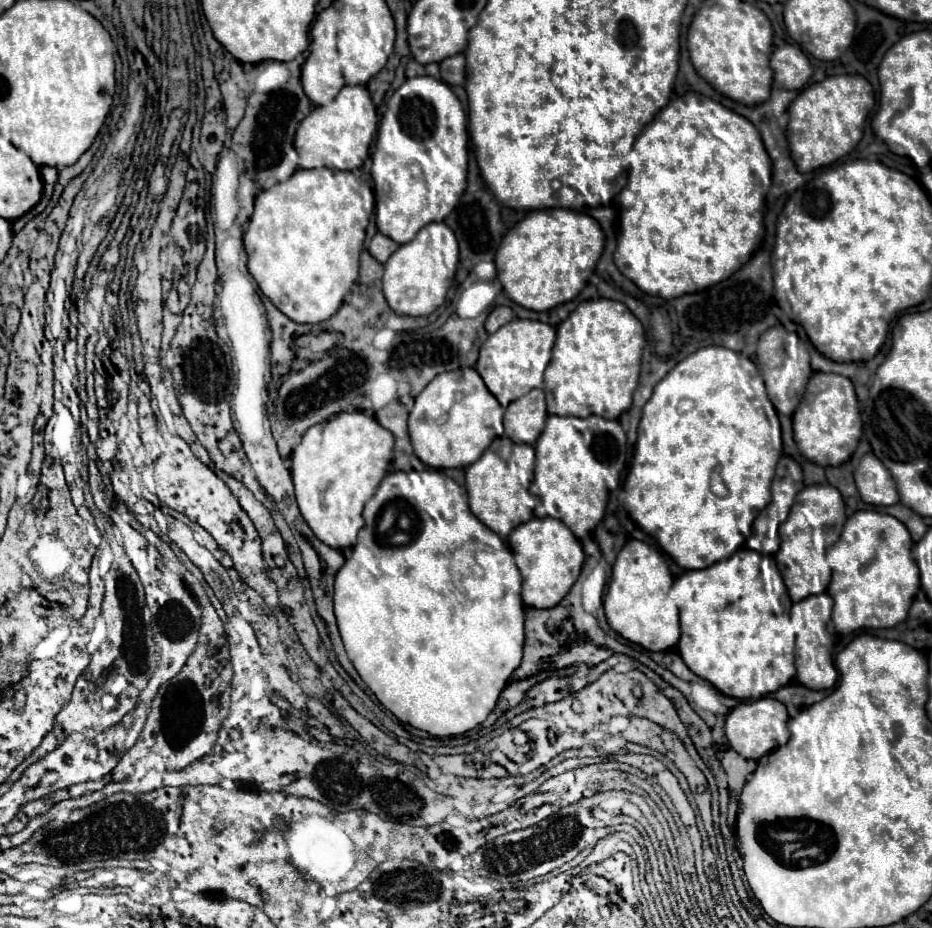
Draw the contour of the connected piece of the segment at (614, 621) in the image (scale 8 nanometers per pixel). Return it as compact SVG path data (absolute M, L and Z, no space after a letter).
M629 541L617 555L604 596L604 612L613 631L631 643L641 645L647 651L667 651L679 641L679 609L669 599L673 577L663 559L663 553L647 543Z

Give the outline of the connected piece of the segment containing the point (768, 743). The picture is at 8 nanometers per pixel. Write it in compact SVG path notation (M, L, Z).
M763 697L759 701L739 703L735 709L729 711L725 721L725 735L729 739L729 745L745 759L761 759L765 753L783 747L789 741L789 729L787 729L787 709L781 701L773 697Z

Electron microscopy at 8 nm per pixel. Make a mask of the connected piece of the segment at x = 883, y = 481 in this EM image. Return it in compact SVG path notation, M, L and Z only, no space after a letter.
M865 453L861 457L859 467L855 469L855 483L859 489L859 495L869 505L895 505L899 503L897 485L891 477L891 473L873 457L873 453Z

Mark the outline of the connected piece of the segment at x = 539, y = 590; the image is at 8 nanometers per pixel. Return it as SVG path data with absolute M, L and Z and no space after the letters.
M533 517L531 521L513 529L507 543L523 575L523 603L535 609L551 609L561 603L571 585L577 581L585 559L579 539L557 519Z

